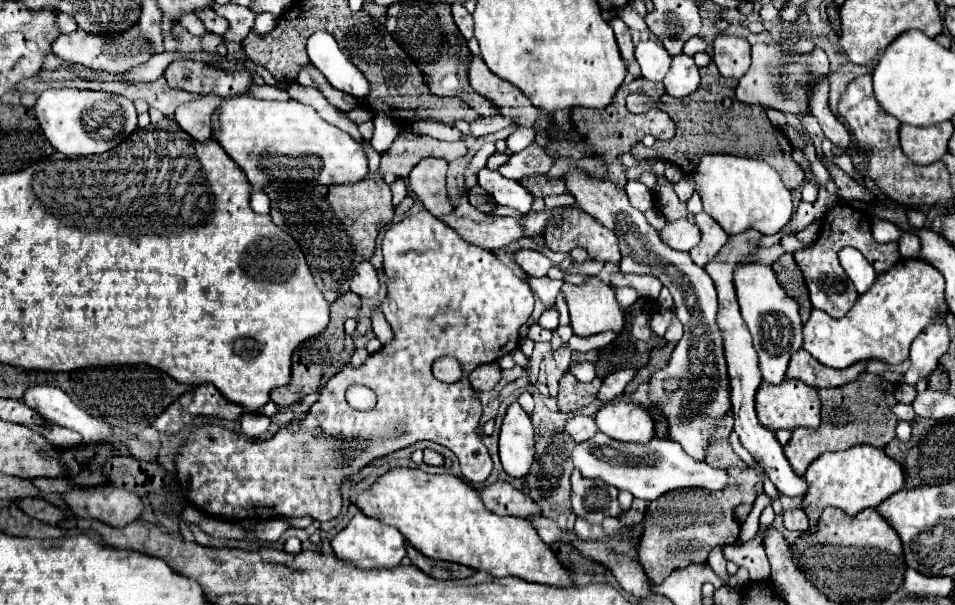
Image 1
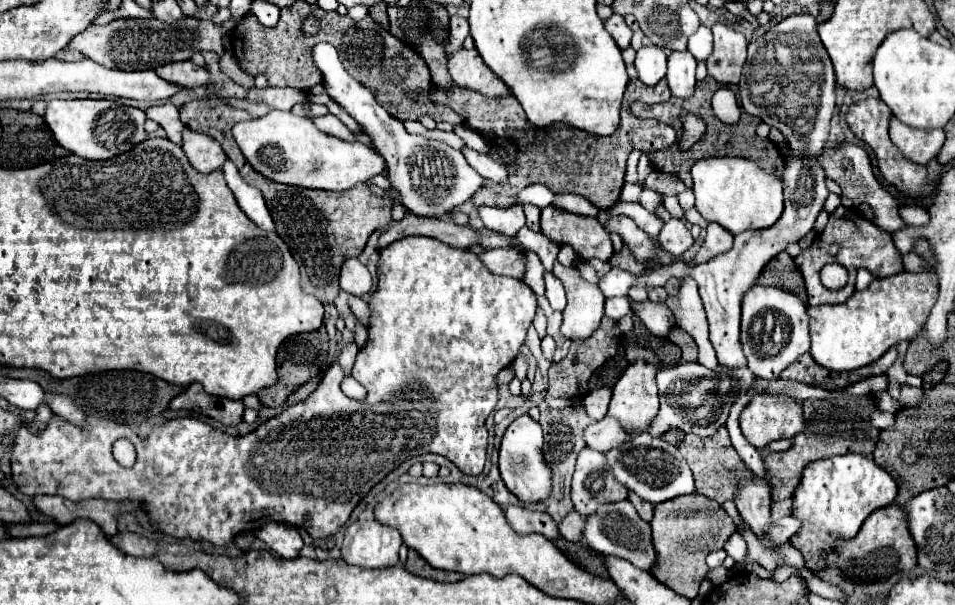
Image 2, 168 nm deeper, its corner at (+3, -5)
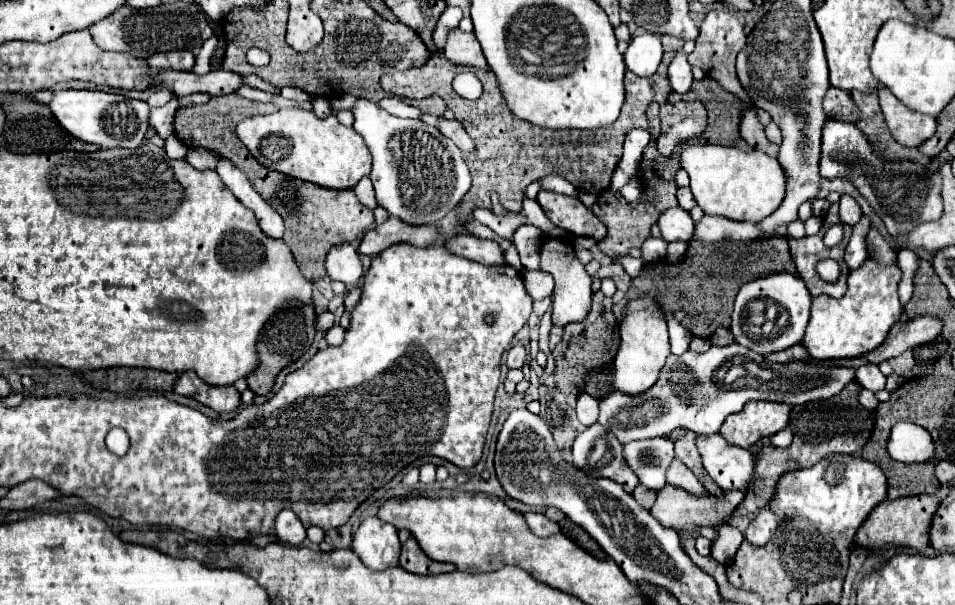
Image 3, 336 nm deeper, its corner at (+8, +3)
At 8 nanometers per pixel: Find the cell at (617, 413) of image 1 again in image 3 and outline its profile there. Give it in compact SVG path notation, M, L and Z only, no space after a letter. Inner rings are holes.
M652 299L630 301L626 317L620 323L620 349L614 359L614 389L624 395L646 393L658 379L660 369L670 355L666 319Z

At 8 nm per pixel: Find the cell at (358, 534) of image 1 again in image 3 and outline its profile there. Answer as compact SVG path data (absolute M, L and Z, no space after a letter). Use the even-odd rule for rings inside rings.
M366 517L354 531L350 549L368 569L382 571L394 567L400 555L398 531L378 517Z

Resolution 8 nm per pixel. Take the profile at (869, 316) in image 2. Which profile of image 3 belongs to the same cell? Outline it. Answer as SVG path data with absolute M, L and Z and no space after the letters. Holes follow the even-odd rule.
M868 259L862 267L856 271L850 271L848 275L848 291L844 297L834 299L828 295L818 295L812 299L812 315L806 329L806 335L802 339L802 345L808 349L808 353L814 359L820 361L858 357L864 355L876 347L882 345L892 325L896 325L902 317L902 303L898 299L898 283L902 279L902 271L898 265L876 265L872 259Z

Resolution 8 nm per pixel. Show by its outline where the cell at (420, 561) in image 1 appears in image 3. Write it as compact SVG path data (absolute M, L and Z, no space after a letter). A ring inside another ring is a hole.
M410 537L402 545L400 567L404 567L410 573L420 573L420 575L438 575L438 573L450 573L456 569L452 563L438 563L438 561L428 559L414 537Z

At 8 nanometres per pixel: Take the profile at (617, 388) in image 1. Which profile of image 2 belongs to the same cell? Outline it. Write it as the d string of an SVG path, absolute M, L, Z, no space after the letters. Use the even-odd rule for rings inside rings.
M603 387L603 389L597 389L597 391L589 393L583 399L583 407L585 407L585 411L587 411L587 415L591 419L599 421L599 419L603 419L607 415L609 399L611 399L611 389L609 387Z

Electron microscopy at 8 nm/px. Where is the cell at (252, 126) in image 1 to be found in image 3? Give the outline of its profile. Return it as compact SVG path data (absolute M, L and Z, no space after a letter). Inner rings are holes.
M284 107L270 115L242 119L236 127L236 135L264 167L328 189L356 187L356 183L368 175L372 167L372 157L362 137L352 127L338 123L334 115L318 119L312 111Z

